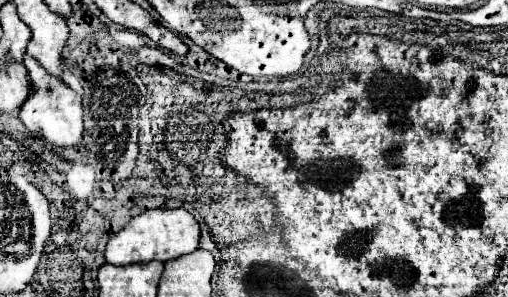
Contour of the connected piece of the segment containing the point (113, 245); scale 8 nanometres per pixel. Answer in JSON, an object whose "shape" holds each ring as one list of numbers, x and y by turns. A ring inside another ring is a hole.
{"shape":[[184,208,146,210,144,214,132,218,118,234,114,234,108,240,106,262,114,266,126,266,126,264,150,262,150,260,168,262,194,252,198,248,198,240,200,240,200,226,188,210]]}

